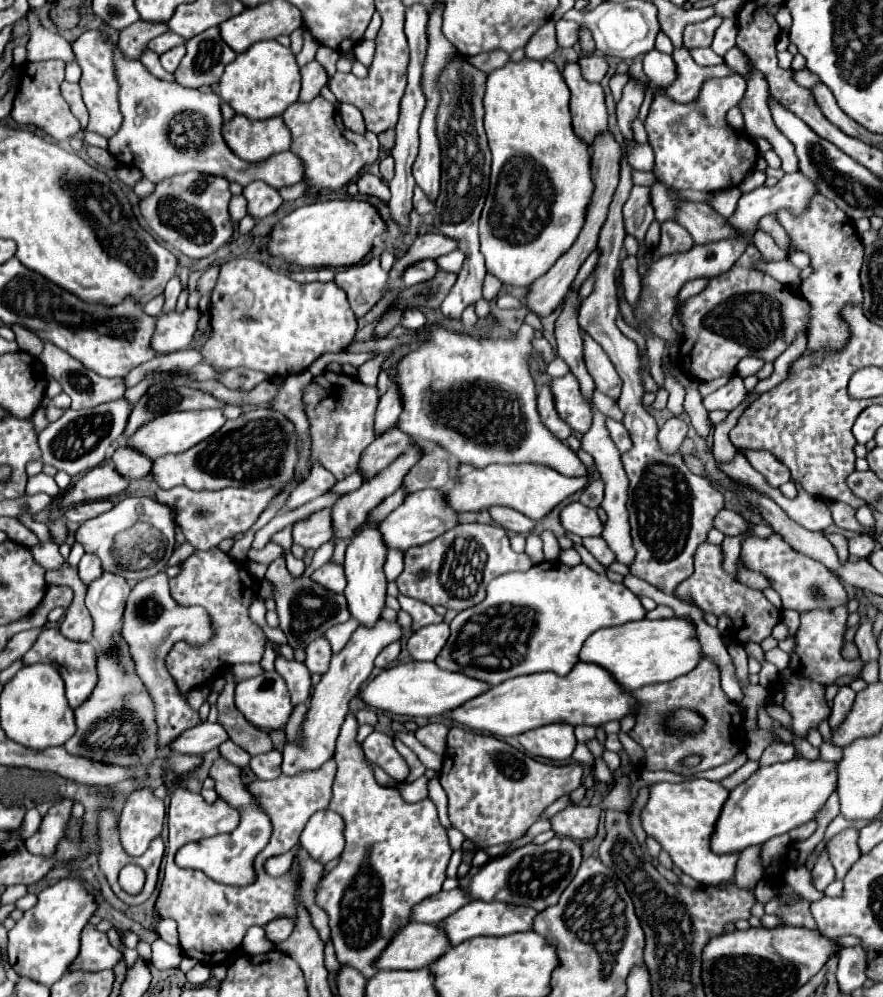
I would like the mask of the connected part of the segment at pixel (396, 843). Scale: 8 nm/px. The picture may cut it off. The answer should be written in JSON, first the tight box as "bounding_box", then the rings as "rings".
{"bounding_box":[315,713,451,979],"rings":[[[347,713],[345,723],[341,727],[337,739],[337,775],[333,785],[333,801],[329,809],[337,811],[345,819],[345,851],[335,869],[323,877],[315,889],[315,903],[329,915],[331,941],[335,945],[337,961],[341,965],[355,967],[363,973],[363,977],[371,979],[377,975],[375,961],[383,953],[383,949],[391,943],[391,939],[401,931],[409,921],[413,907],[423,899],[441,891],[443,881],[447,879],[447,865],[451,859],[451,845],[447,839],[447,831],[439,823],[437,807],[431,799],[423,799],[419,803],[407,803],[399,789],[381,787],[373,777],[373,767],[363,755],[361,745],[357,743],[359,723],[353,713]]]}

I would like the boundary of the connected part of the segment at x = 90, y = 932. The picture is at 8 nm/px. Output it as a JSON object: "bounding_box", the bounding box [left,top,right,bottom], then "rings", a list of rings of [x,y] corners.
{"bounding_box":[69,925,121,971],"rings":[[[87,925],[81,933],[81,951],[69,965],[69,971],[103,971],[113,969],[121,961],[121,953],[107,941],[107,935]]]}

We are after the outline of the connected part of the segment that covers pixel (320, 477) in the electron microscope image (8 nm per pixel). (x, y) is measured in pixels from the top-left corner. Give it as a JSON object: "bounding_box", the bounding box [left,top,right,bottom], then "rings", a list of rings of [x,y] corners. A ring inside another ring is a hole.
{"bounding_box":[287,463,335,509],"rings":[[[313,463],[313,469],[311,469],[311,475],[307,481],[303,481],[289,497],[287,501],[287,509],[297,509],[305,503],[309,503],[311,499],[319,497],[319,495],[325,495],[333,485],[335,485],[335,477],[331,477],[331,473],[321,465],[321,463]]]}

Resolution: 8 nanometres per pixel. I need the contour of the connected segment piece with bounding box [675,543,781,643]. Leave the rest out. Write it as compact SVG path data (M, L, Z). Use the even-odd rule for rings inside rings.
M711 543L699 545L699 549L695 553L695 573L691 577L687 577L675 589L675 597L691 599L705 613L715 613L715 615L725 613L725 615L729 615L733 619L735 631L739 631L741 627L747 625L749 627L749 641L761 643L765 637L771 635L773 627L781 619L781 613L759 589L751 589L751 587L739 583L737 579L731 579L723 571L721 561L723 561L723 555L721 555L721 547L719 545L711 545Z

